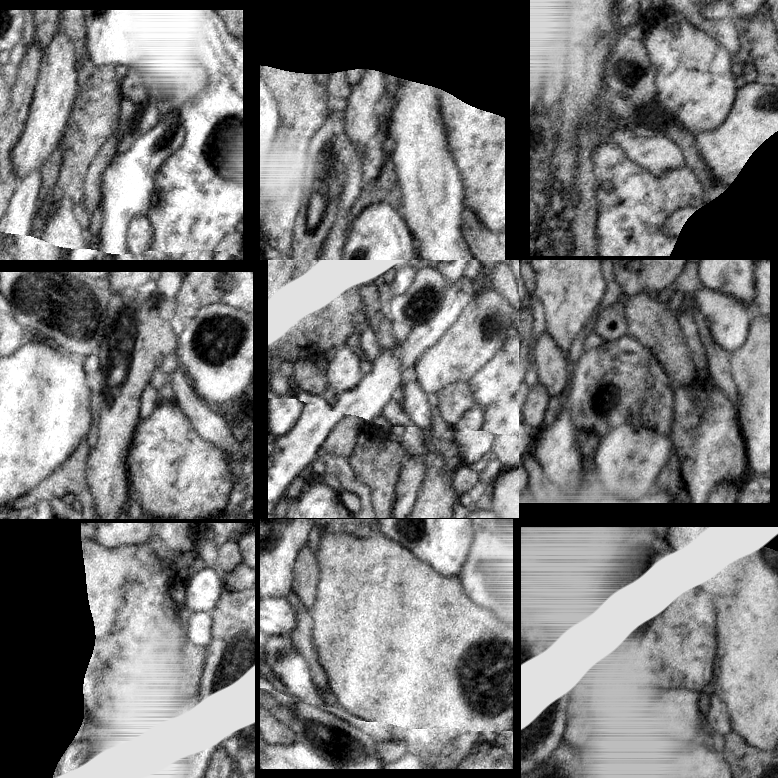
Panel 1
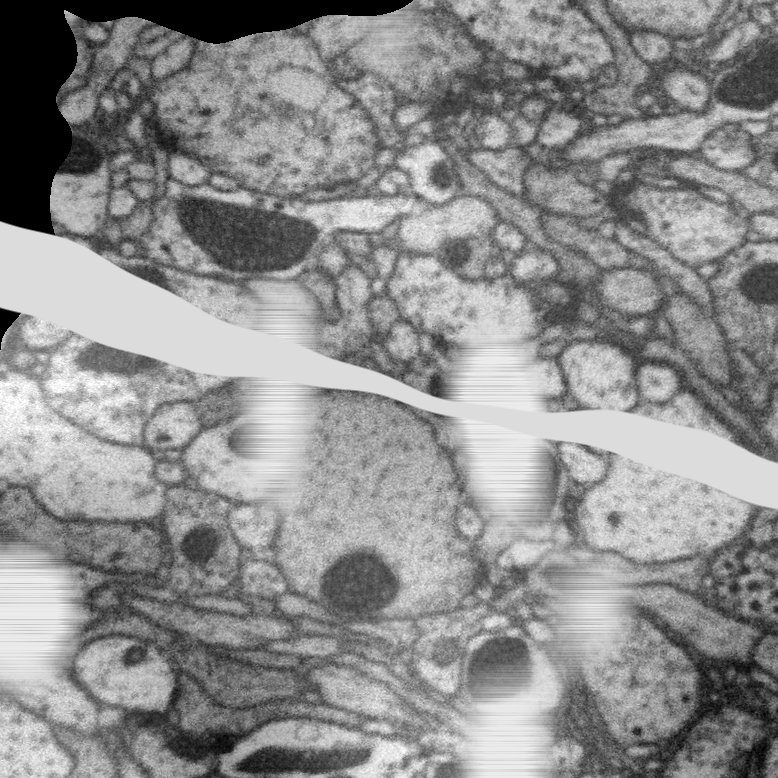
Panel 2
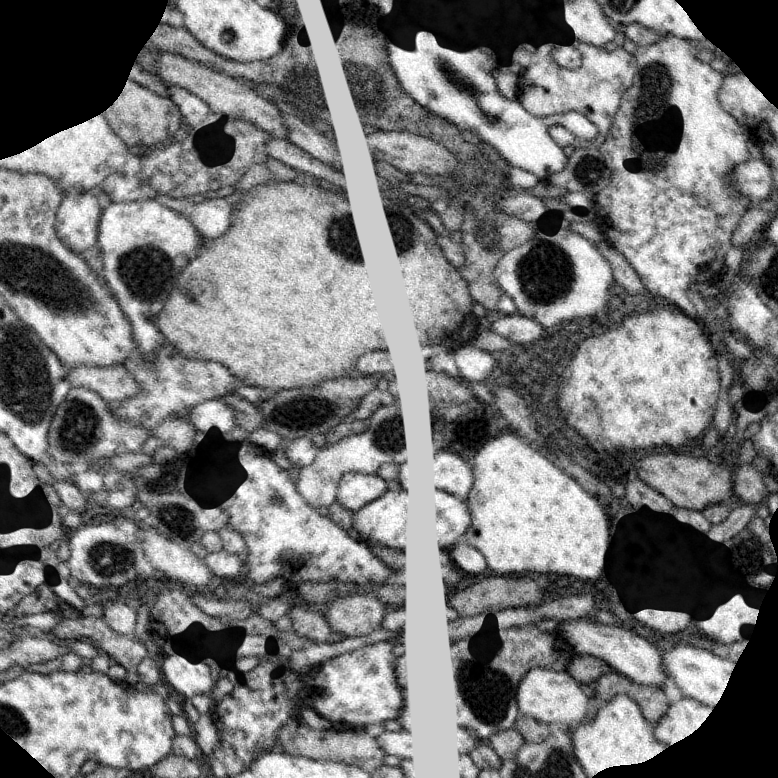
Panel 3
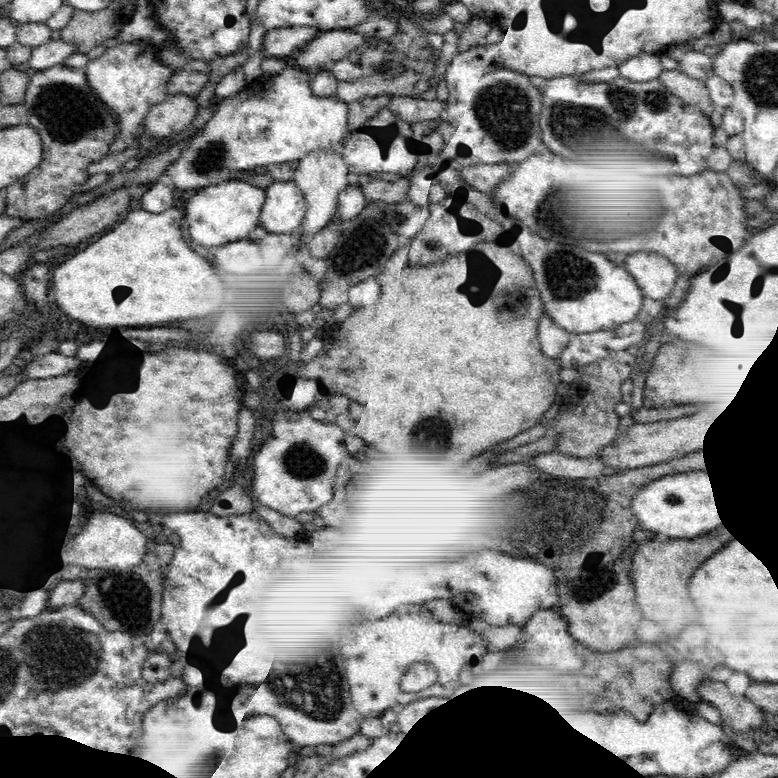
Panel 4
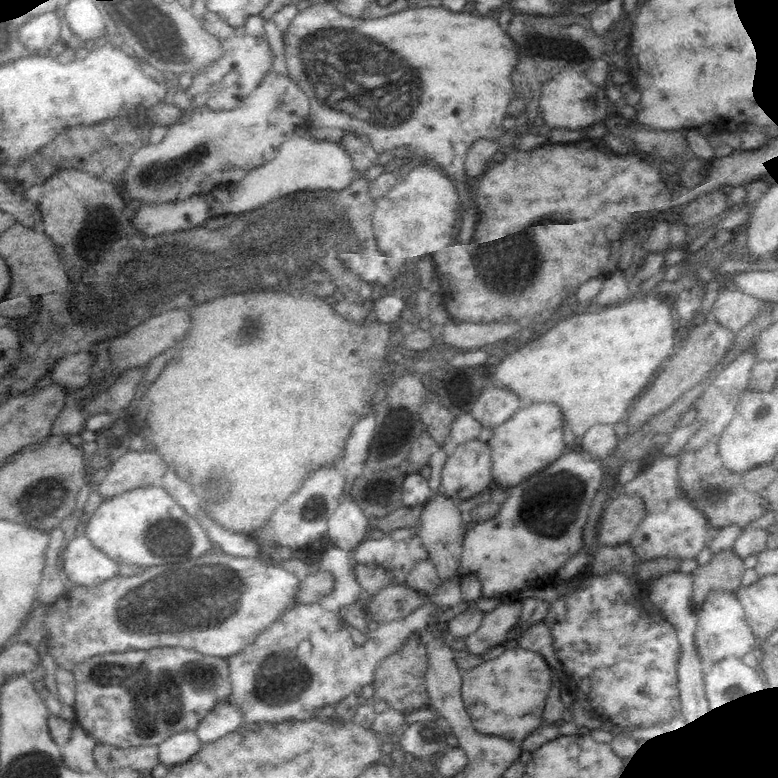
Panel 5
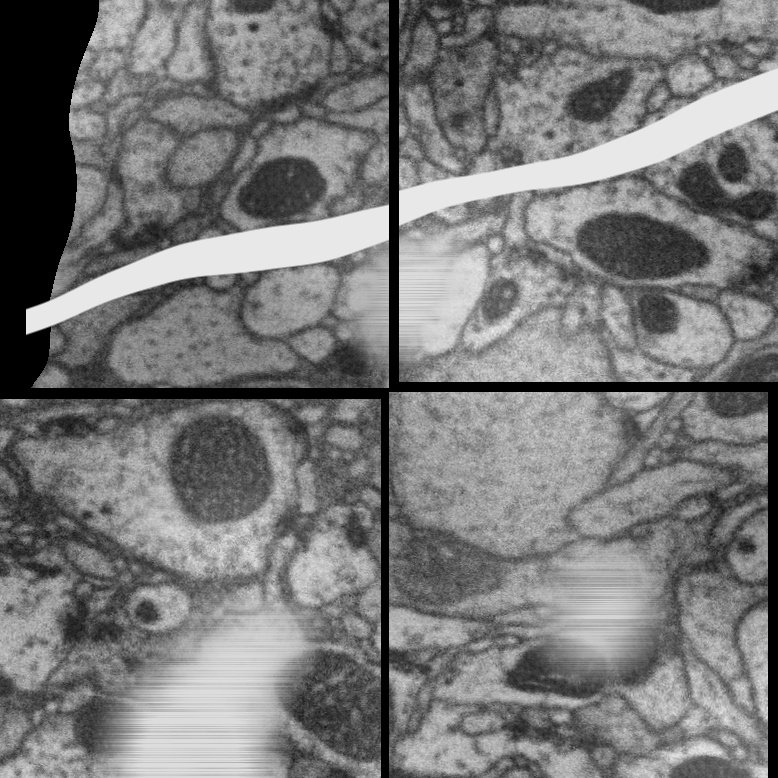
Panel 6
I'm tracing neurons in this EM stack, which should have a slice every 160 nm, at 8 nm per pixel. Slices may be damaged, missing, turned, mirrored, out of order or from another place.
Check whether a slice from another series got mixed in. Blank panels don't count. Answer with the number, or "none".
none

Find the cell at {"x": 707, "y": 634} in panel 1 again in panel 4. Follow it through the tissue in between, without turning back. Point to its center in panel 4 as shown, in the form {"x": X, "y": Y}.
{"x": 694, "y": 222}

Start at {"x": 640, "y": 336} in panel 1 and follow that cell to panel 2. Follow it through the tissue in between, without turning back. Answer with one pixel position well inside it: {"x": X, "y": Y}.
{"x": 693, "y": 328}

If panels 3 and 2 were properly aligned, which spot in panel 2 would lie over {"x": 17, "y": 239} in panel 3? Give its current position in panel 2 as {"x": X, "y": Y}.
{"x": 137, "y": 380}

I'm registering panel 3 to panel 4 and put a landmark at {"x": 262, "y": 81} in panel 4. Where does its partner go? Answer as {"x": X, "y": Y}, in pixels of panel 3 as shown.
{"x": 281, "y": 601}

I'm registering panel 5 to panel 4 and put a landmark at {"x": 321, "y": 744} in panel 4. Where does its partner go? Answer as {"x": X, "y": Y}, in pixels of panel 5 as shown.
{"x": 300, "y": 3}

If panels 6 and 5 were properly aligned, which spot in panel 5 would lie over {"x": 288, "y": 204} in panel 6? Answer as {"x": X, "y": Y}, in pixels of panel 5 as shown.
{"x": 543, "y": 492}

